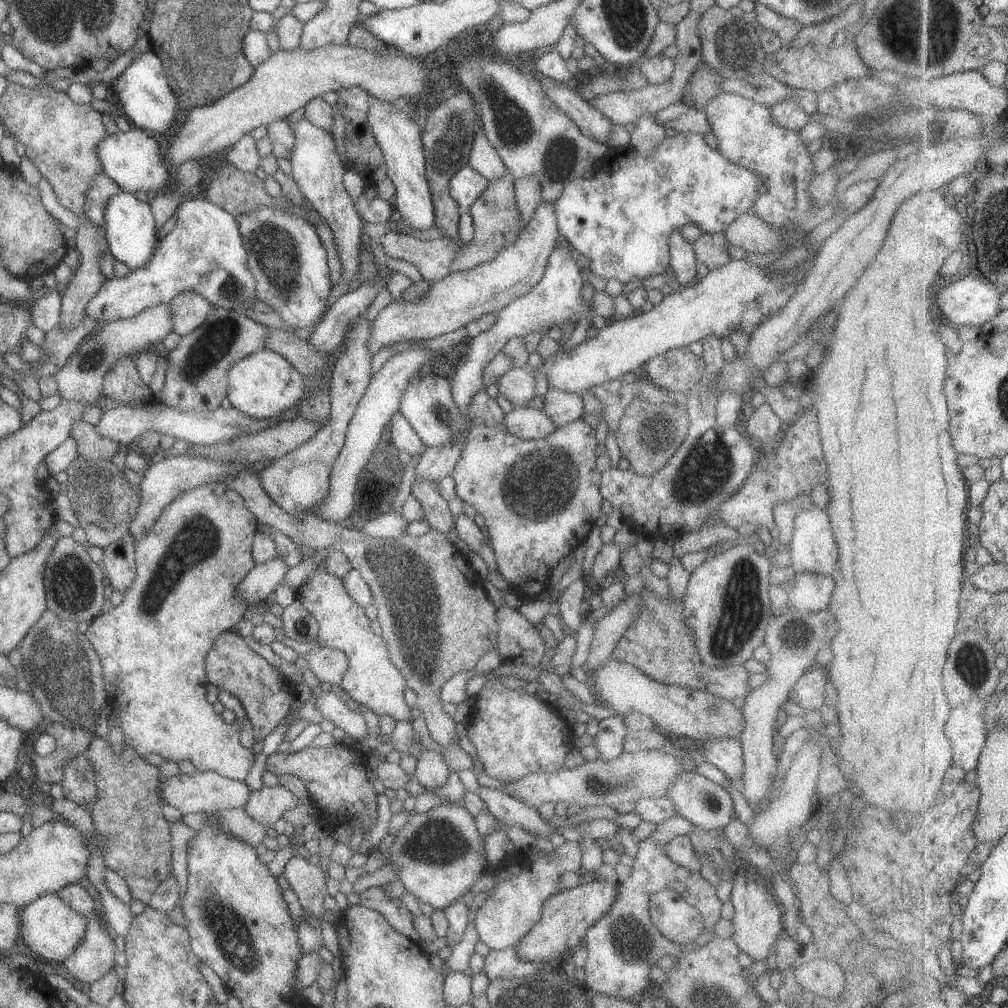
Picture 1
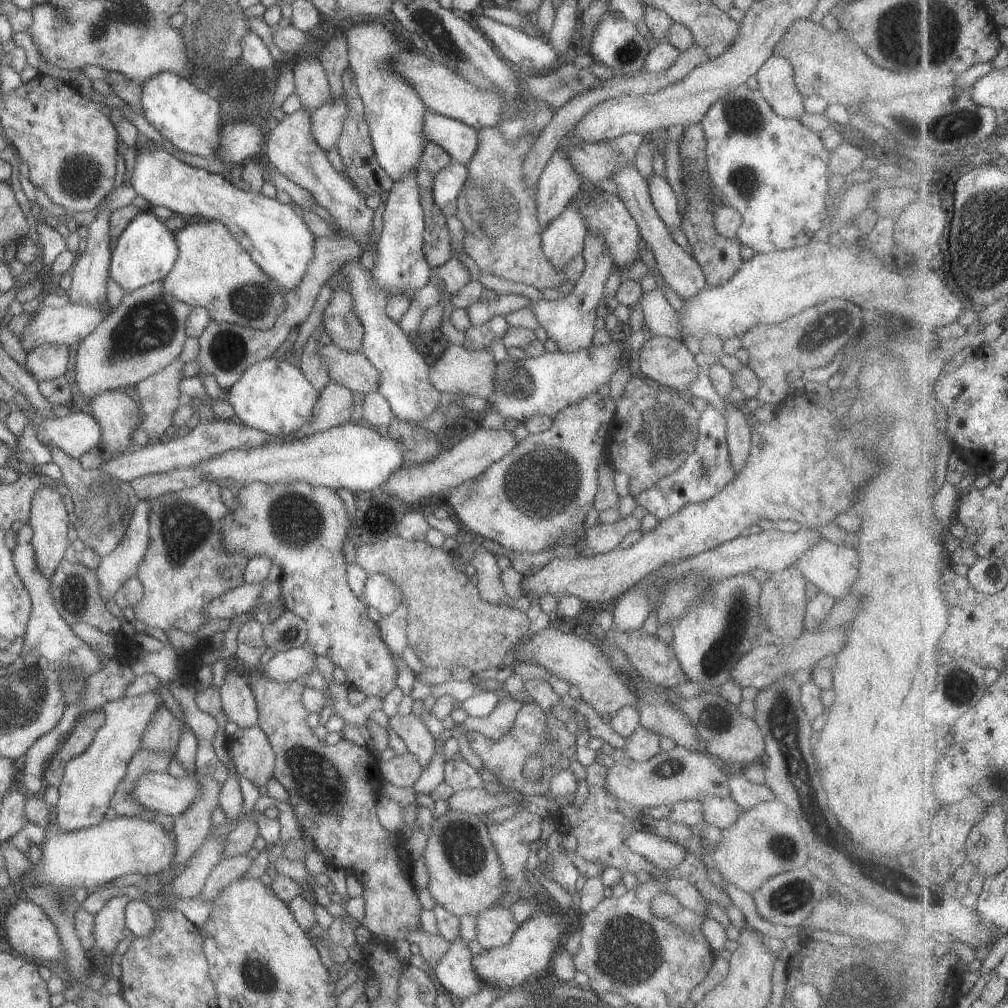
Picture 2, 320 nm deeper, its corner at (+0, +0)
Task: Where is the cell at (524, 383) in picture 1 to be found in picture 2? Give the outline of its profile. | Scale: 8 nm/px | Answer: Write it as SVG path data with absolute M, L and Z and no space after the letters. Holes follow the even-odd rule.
M449 342L441 356L428 366L428 381L441 393L459 393L478 396L487 399L492 393L493 371L496 367L495 359L487 349L470 351L461 345Z

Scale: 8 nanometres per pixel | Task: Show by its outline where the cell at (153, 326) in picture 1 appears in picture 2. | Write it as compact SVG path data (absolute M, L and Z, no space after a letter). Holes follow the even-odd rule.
M161 281L146 284L125 293L111 312L78 342L72 380L75 382L79 394L91 398L103 391L130 390L140 380L167 366L182 349L186 338L184 320L190 310L191 306L174 299L169 293L163 292Z

